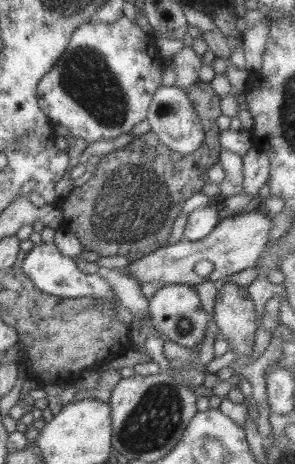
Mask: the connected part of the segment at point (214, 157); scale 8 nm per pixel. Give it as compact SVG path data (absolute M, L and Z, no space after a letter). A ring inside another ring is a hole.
M196 81L185 93L202 123L204 133L203 141L195 151L188 154L171 151L151 130L140 136L129 137L119 142L112 152L100 155L89 180L80 187L73 187L71 193L61 201L62 228L75 235L83 250L93 251L101 256L123 255L128 260L136 260L159 249L163 241L169 239L171 225L186 198L200 193L201 188L208 183L207 170L218 163L221 149L218 140L220 130L215 124L215 118L221 114L220 97L212 90L209 82ZM145 147L153 147L155 156L148 157L143 154L141 149Z

